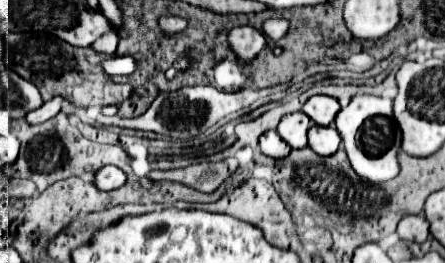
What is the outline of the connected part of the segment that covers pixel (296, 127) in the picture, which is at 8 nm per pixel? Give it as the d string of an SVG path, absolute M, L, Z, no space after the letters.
M295 112L295 114L287 114L279 126L277 132L279 136L293 148L303 148L307 146L307 132L311 128L311 118L303 112Z

